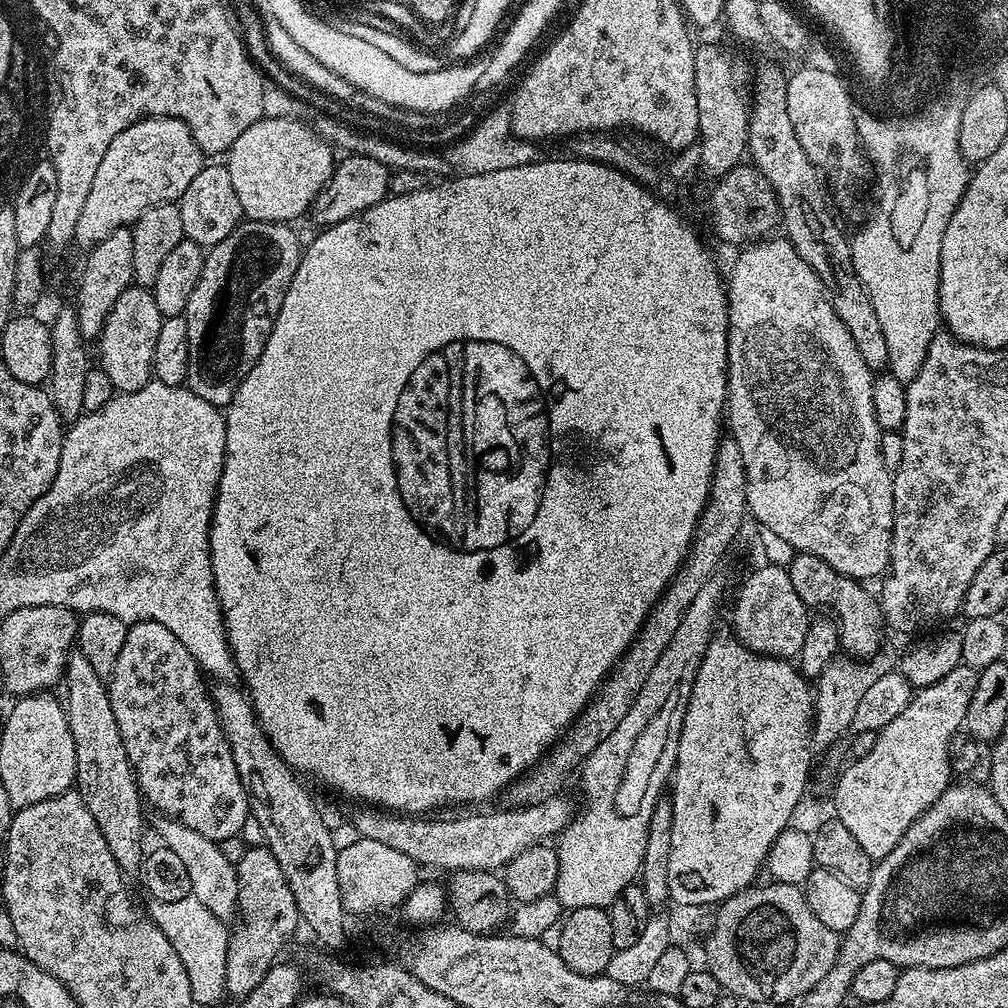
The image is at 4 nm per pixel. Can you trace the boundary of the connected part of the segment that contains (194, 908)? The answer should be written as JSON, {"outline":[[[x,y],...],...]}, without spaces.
{"outline":[[[187,896],[177,902],[151,901],[148,915],[159,926],[182,960],[190,980],[191,996],[195,1005],[206,1006],[216,1003],[225,995],[226,950],[228,949],[229,927],[223,920],[210,913],[196,896]]]}

